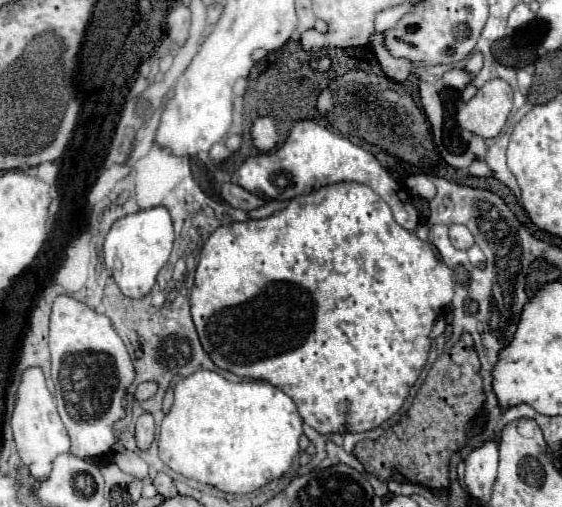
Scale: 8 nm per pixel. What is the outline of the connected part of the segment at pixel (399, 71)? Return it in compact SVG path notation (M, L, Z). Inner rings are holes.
M373 33L371 37L369 37L369 45L371 45L371 49L375 51L375 55L377 55L377 61L379 61L379 65L381 65L381 69L383 69L383 73L389 77L389 79L393 79L393 81L405 81L407 77L409 77L409 73L413 71L413 67L415 65L411 65L411 61L403 61L403 59L399 59L399 57L393 57L391 53L387 53L387 47L383 45L383 33Z

